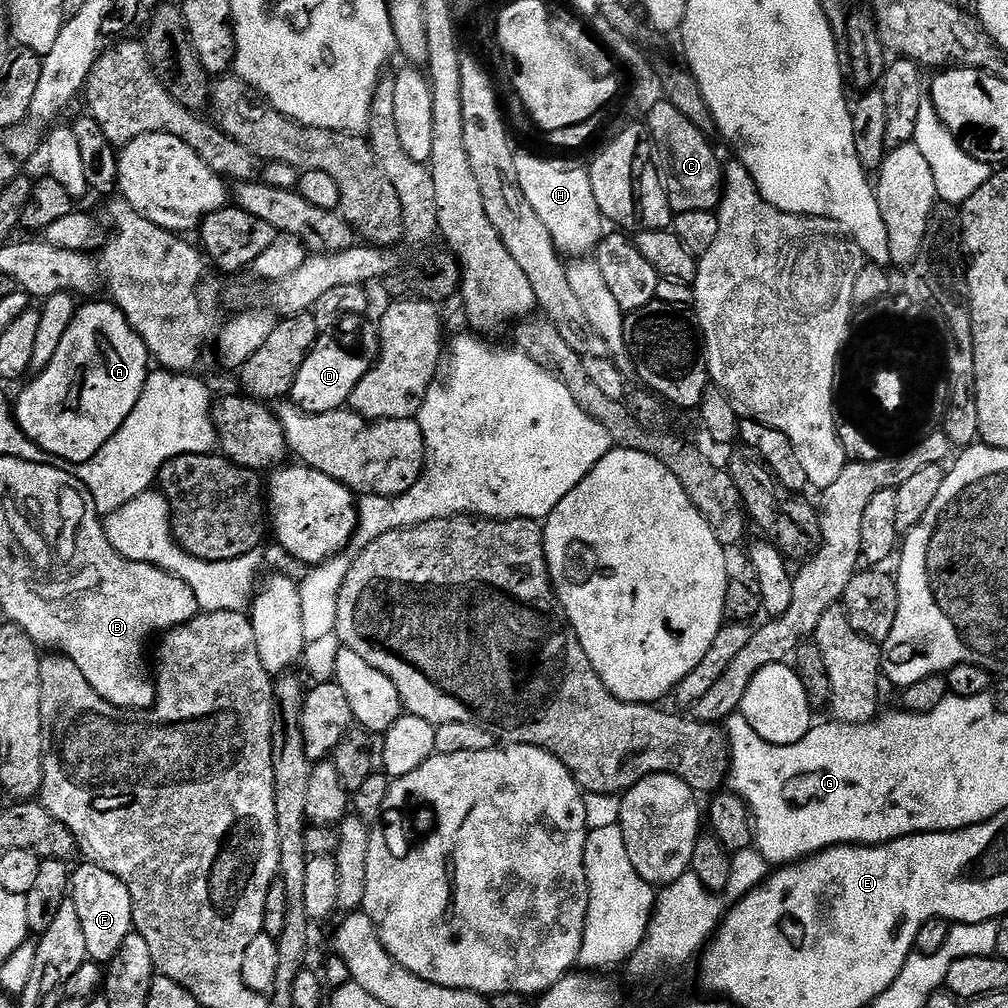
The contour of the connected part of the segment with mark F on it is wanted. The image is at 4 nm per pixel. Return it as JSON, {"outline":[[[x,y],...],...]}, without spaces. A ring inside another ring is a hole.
{"outline":[[[81,863],[81,868],[71,873],[70,898],[78,906],[78,919],[86,937],[86,950],[89,961],[101,966],[118,954],[126,934],[134,931],[132,923],[132,899],[130,890],[110,870],[102,870],[97,864]]]}

